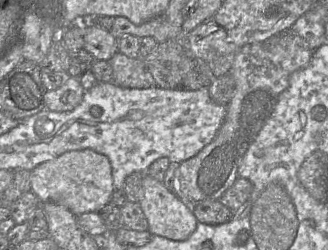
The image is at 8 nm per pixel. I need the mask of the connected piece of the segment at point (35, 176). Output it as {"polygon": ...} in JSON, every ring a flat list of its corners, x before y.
{"polygon":[[92,149,67,151,31,171,31,191,40,202,64,205,77,217,88,212,98,212,110,202,114,189,110,160]]}

